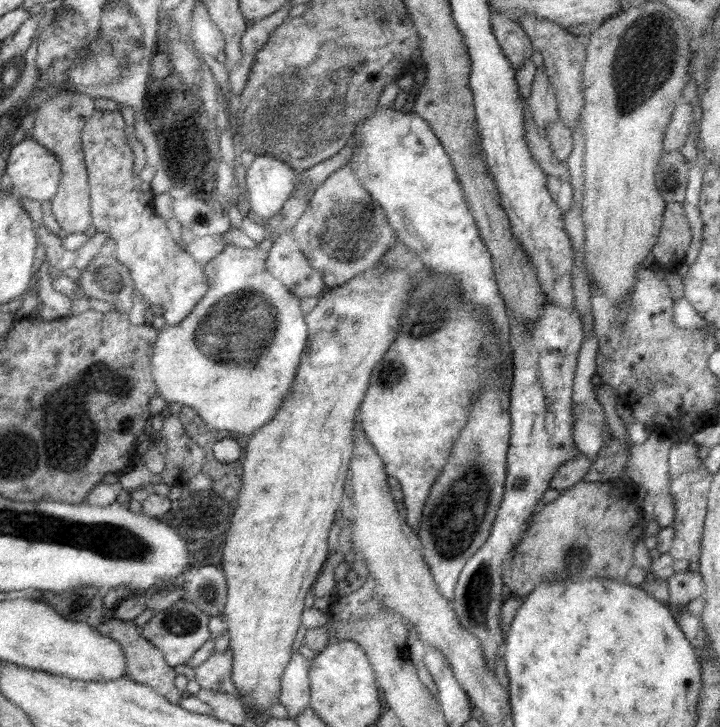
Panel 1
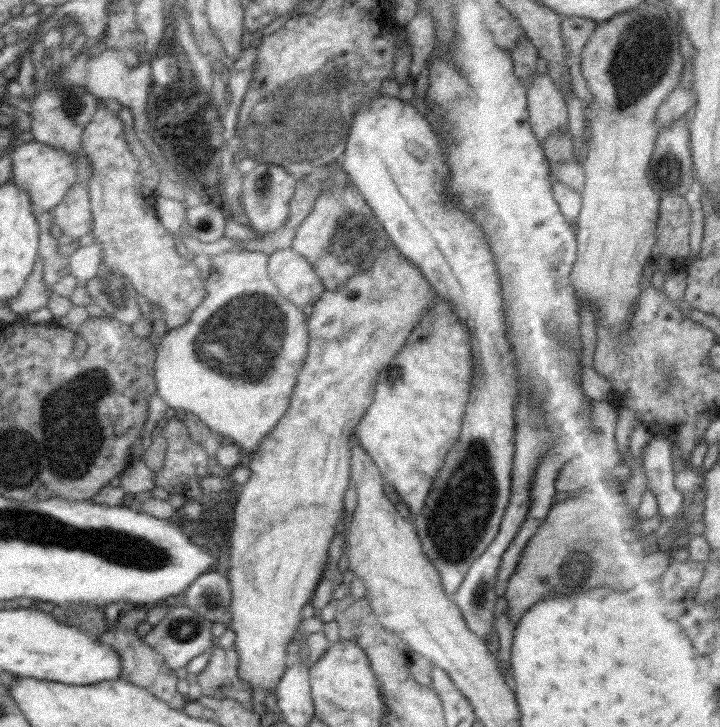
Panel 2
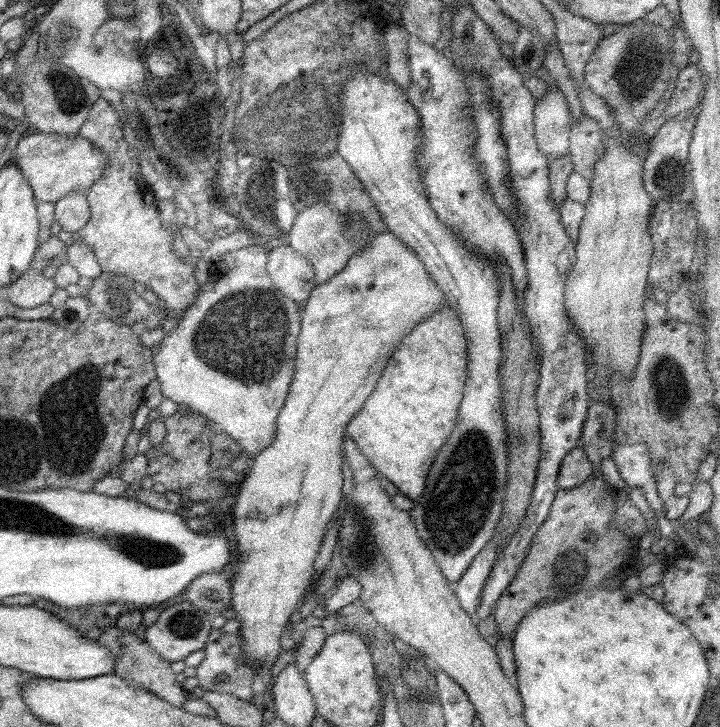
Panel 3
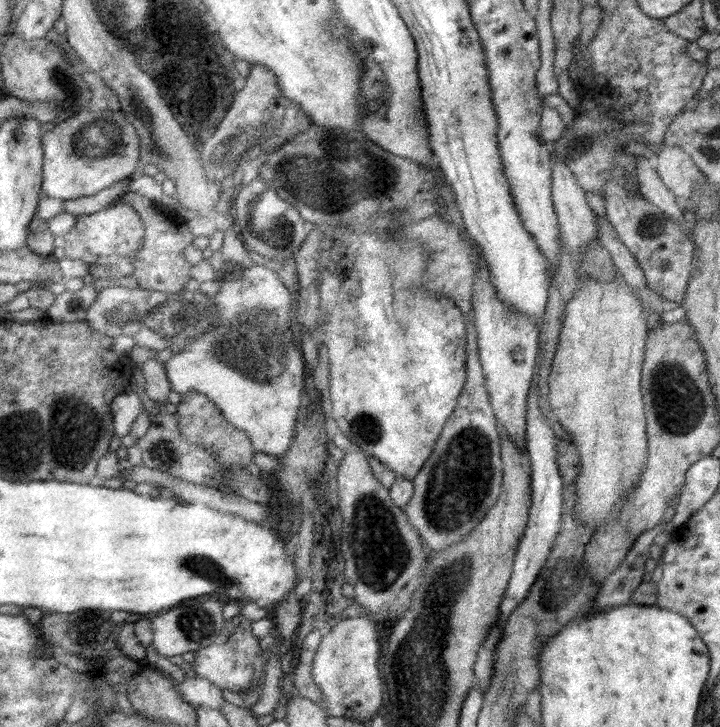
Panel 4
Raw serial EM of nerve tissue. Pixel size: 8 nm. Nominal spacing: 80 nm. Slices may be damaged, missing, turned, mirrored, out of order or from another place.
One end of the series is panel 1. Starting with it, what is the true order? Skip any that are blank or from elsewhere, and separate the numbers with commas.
1, 2, 3, 4

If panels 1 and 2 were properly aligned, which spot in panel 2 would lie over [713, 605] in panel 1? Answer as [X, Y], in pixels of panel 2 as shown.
[711, 600]

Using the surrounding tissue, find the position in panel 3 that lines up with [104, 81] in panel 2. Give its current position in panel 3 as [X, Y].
[102, 76]

